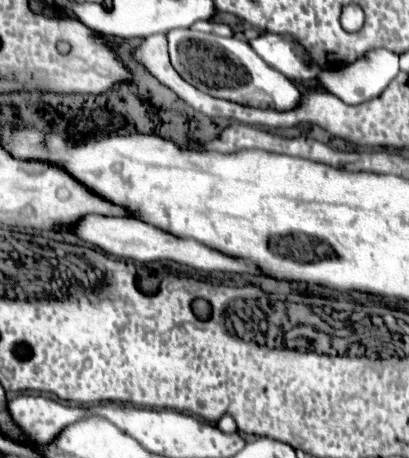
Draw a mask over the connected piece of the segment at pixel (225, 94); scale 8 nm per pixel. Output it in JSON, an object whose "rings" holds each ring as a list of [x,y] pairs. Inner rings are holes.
{"rings":[[[174,28],[166,34],[166,38],[168,38],[172,66],[176,68],[176,72],[192,86],[200,88],[210,96],[226,98],[244,106],[274,108],[274,110],[292,110],[300,100],[300,92],[292,84],[292,80],[288,80],[284,74],[268,66],[250,48],[248,42],[242,42],[238,38],[204,34],[190,28]],[[184,42],[186,42],[186,50],[184,50]]]}

